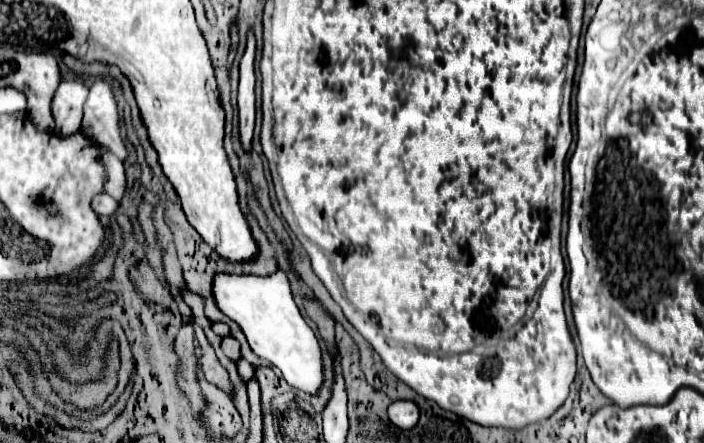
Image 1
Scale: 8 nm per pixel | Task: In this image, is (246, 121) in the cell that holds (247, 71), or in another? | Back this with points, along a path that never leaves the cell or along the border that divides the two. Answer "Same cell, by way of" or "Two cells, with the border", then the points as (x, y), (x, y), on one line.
Same cell, by way of (248, 97)

